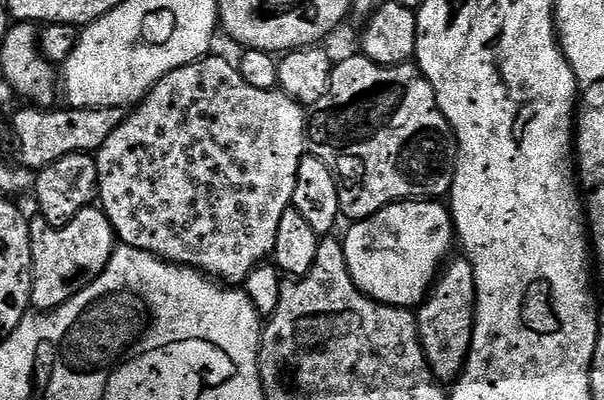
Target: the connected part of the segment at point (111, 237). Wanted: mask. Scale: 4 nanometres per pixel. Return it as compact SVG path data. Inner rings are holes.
M99 207L78 211L66 227L54 229L39 215L31 218L28 230L32 240L32 304L36 311L51 311L66 303L79 289L85 289L108 266L118 238L110 219Z

